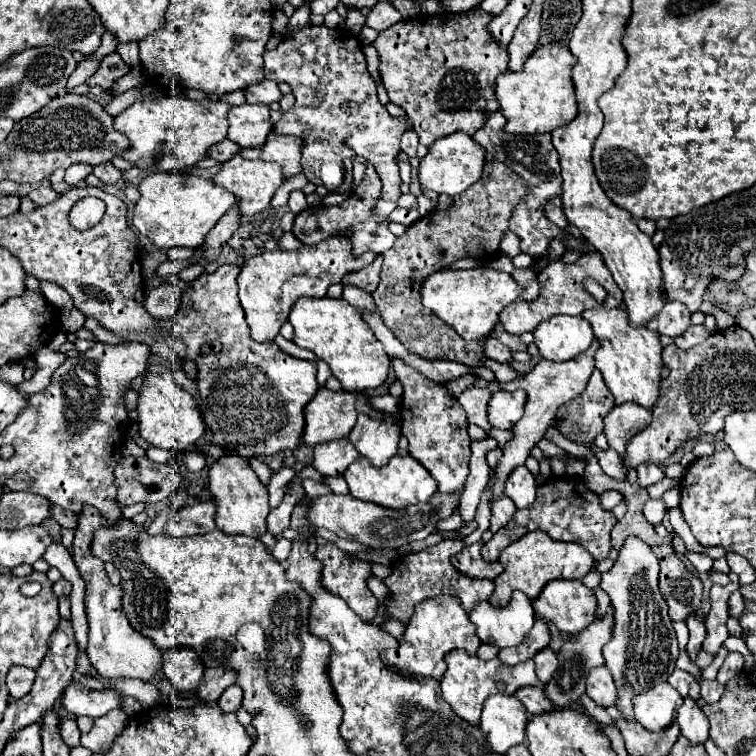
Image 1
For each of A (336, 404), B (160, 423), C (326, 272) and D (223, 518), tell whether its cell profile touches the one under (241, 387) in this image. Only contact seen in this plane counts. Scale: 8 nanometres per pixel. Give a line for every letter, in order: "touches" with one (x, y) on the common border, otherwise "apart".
A: touches (305, 416)
B: touches (201, 415)
C: touches (244, 315)
D: touches (237, 452)

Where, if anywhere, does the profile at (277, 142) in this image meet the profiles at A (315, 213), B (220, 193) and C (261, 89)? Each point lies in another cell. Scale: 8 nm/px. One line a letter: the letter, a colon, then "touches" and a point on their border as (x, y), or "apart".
A: apart
B: apart
C: apart

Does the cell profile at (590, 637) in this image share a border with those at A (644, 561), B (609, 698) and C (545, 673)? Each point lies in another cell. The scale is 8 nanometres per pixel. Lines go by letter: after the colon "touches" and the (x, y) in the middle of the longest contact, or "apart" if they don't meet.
A: touches (612, 633)
B: touches (588, 675)
C: touches (555, 670)

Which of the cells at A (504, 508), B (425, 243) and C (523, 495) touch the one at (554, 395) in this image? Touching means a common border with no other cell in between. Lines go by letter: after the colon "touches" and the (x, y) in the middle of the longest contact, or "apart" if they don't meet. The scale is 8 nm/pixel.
A: touches (497, 497)
B: touches (476, 366)
C: touches (508, 476)

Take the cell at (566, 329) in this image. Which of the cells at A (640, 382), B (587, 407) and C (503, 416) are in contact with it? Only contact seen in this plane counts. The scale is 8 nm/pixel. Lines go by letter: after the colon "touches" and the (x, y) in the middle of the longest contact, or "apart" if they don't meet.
A: touches (590, 325)
B: apart
C: apart

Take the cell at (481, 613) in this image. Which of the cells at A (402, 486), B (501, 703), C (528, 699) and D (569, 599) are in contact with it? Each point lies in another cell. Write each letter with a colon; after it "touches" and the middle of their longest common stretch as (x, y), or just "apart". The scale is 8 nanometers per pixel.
A: apart
B: apart
C: apart
D: touches (533, 609)

